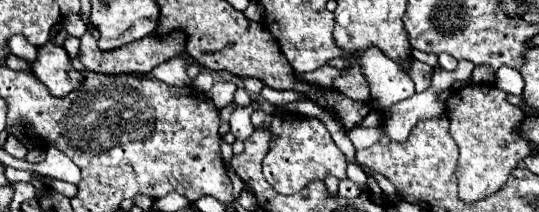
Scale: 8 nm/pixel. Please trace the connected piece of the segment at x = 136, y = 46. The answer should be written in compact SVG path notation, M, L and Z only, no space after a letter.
M86 32L80 38L80 62L92 70L92 72L100 72L100 74L124 74L124 72L152 72L152 68L156 68L160 62L166 62L168 58L174 56L184 56L184 42L186 36L184 32L174 32L166 38L162 36L154 36L150 34L148 38L136 40L132 44L126 44L124 48L116 48L112 52L104 52L98 48L96 40L92 38L90 32Z

